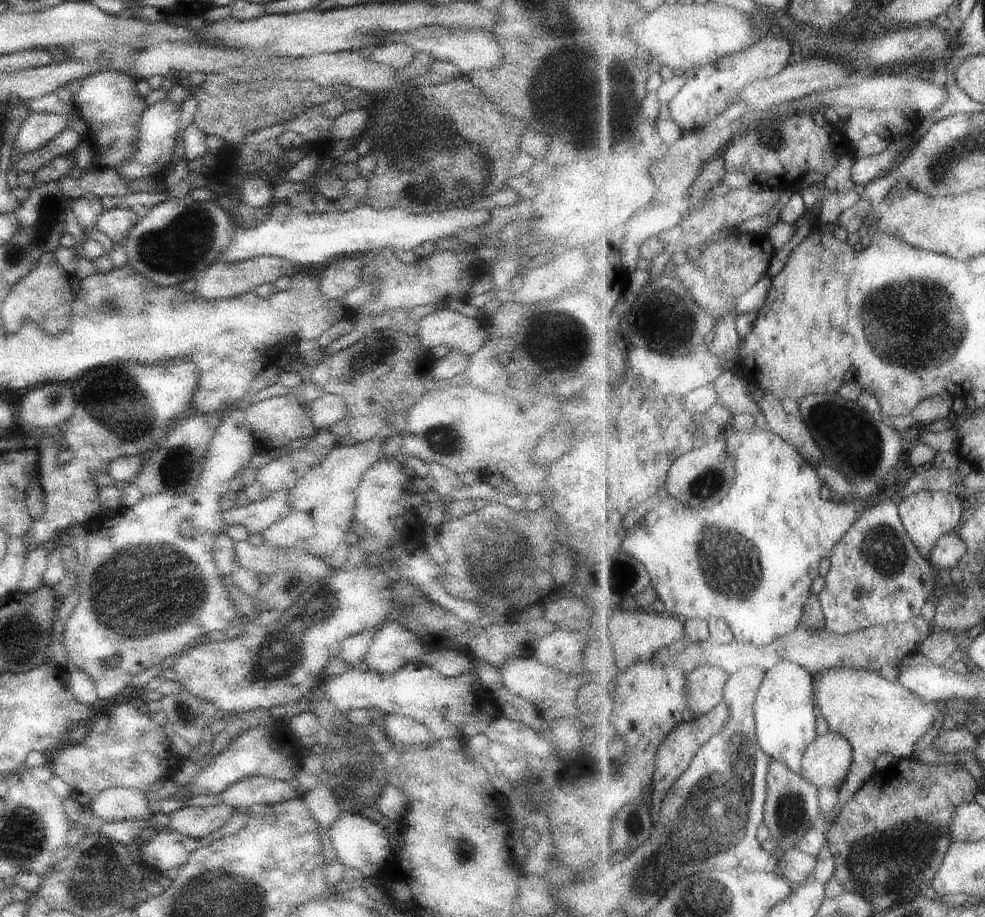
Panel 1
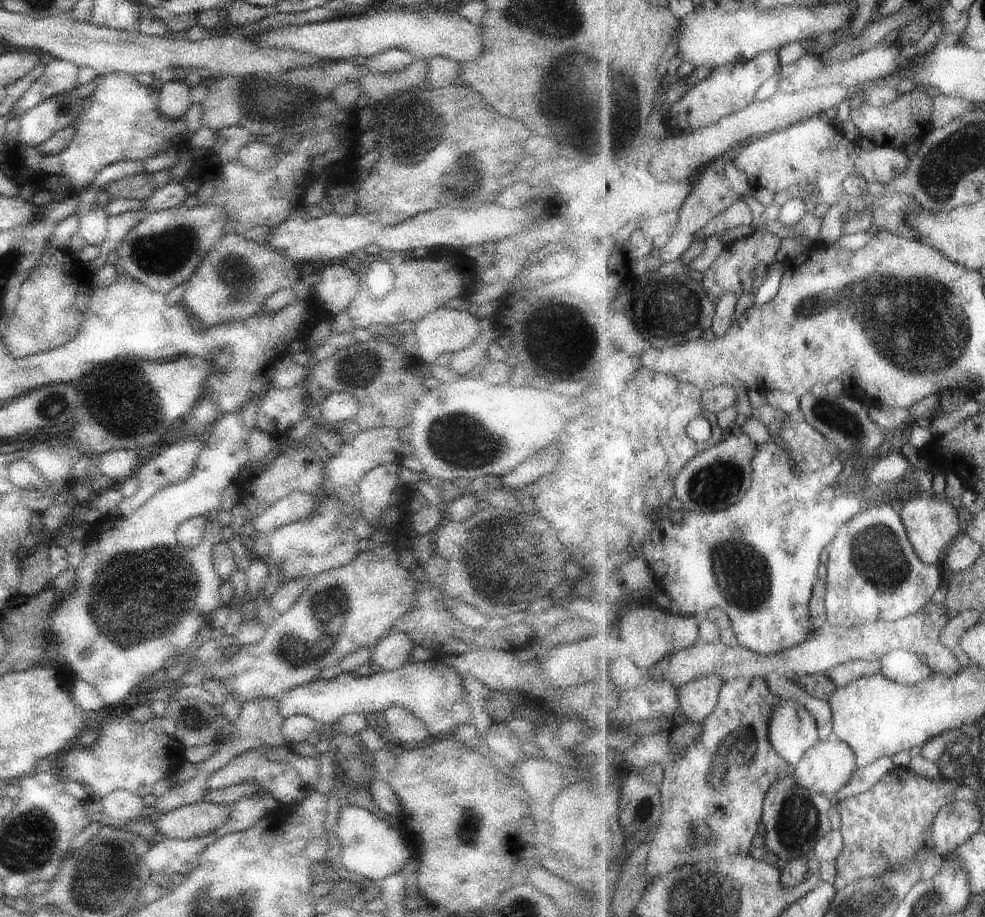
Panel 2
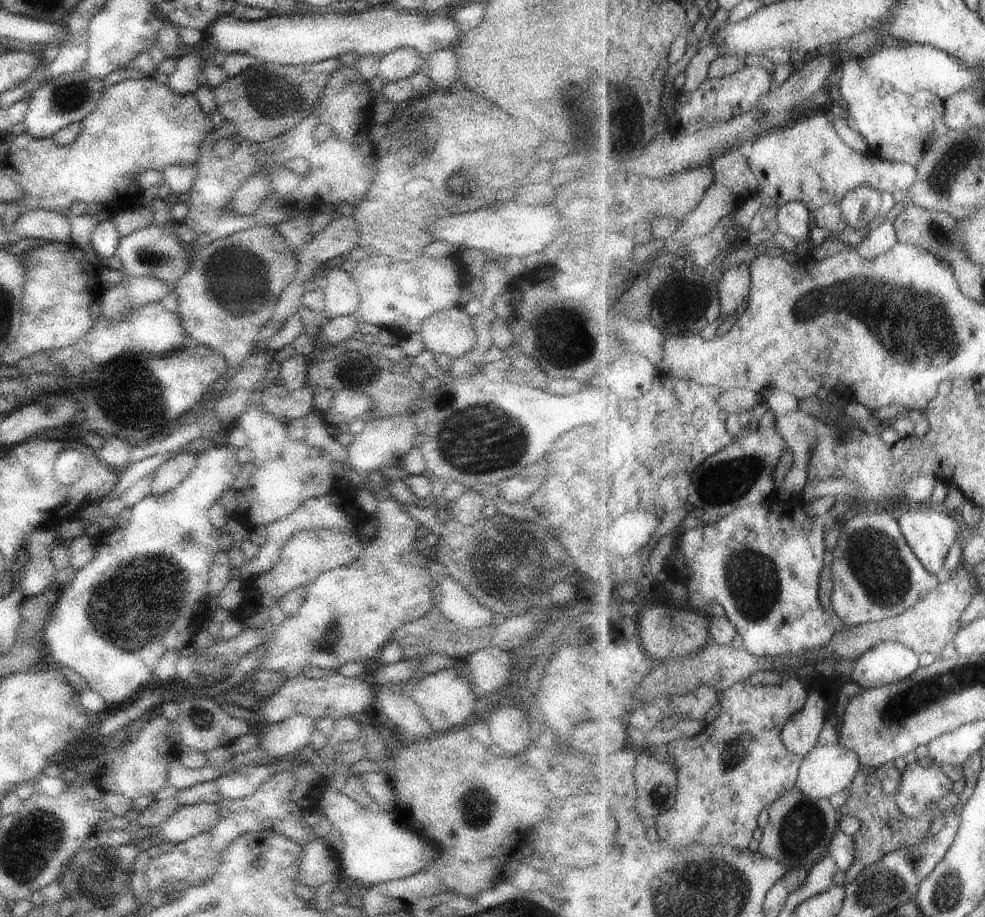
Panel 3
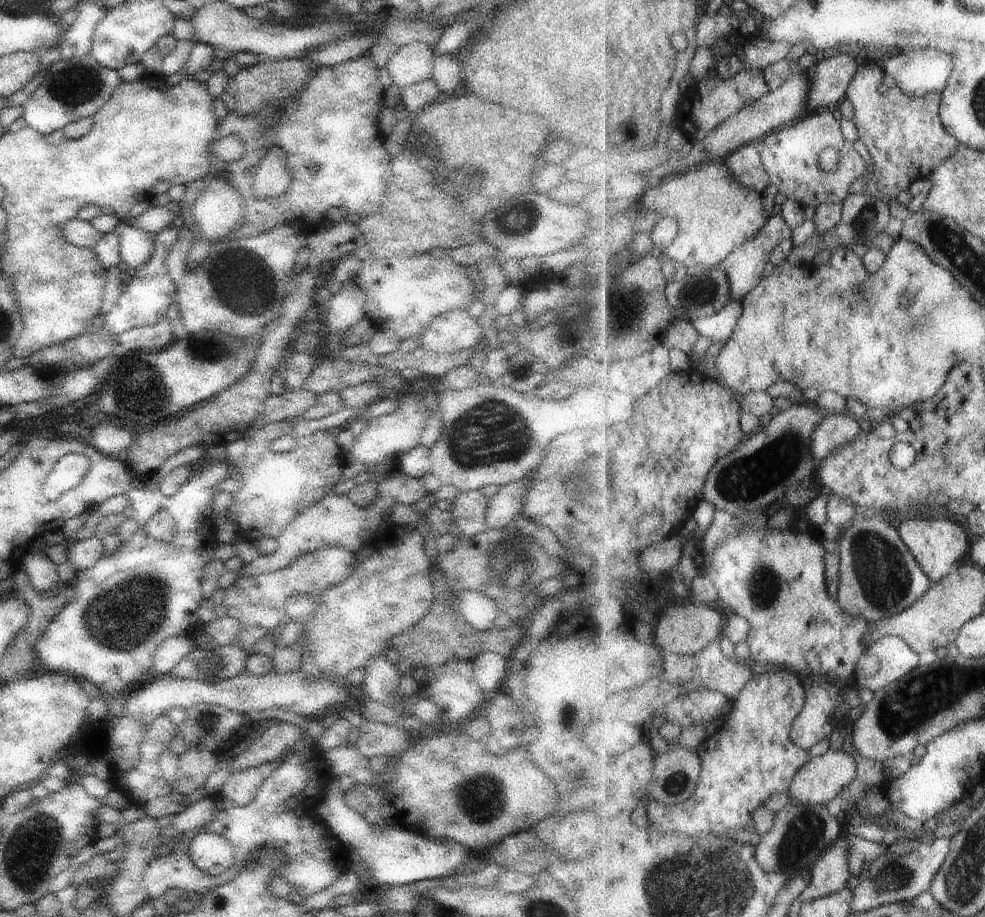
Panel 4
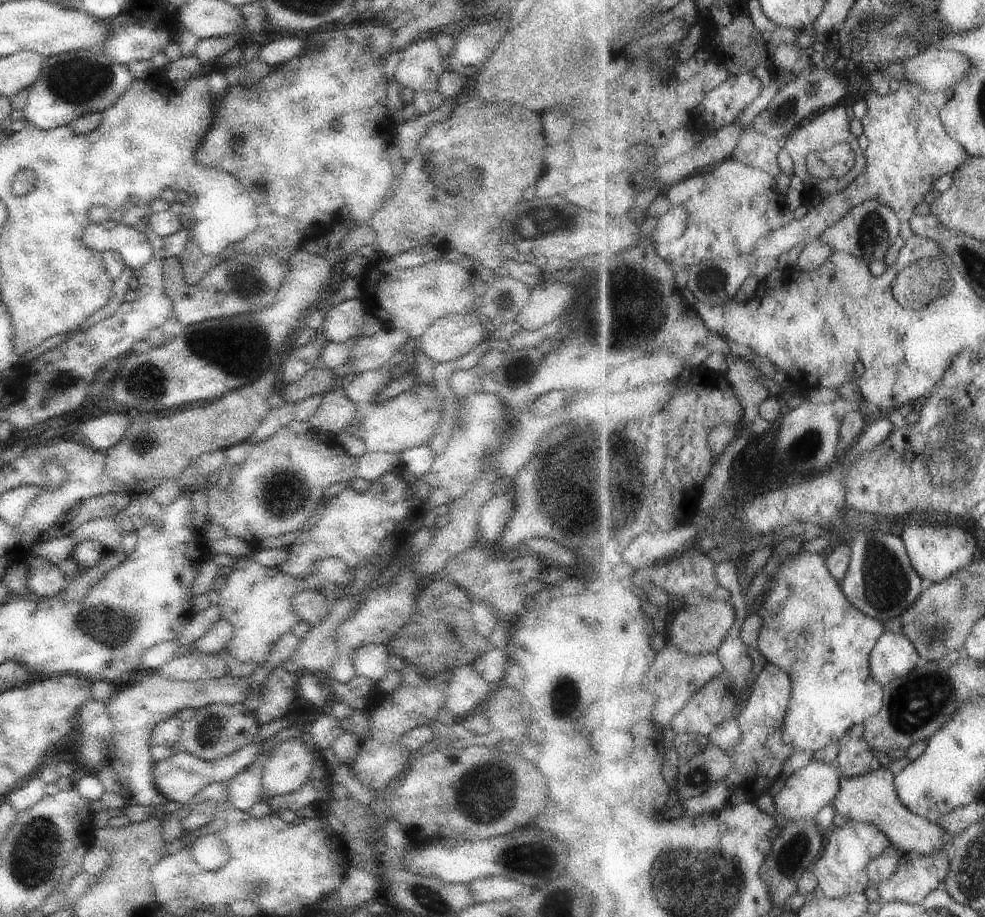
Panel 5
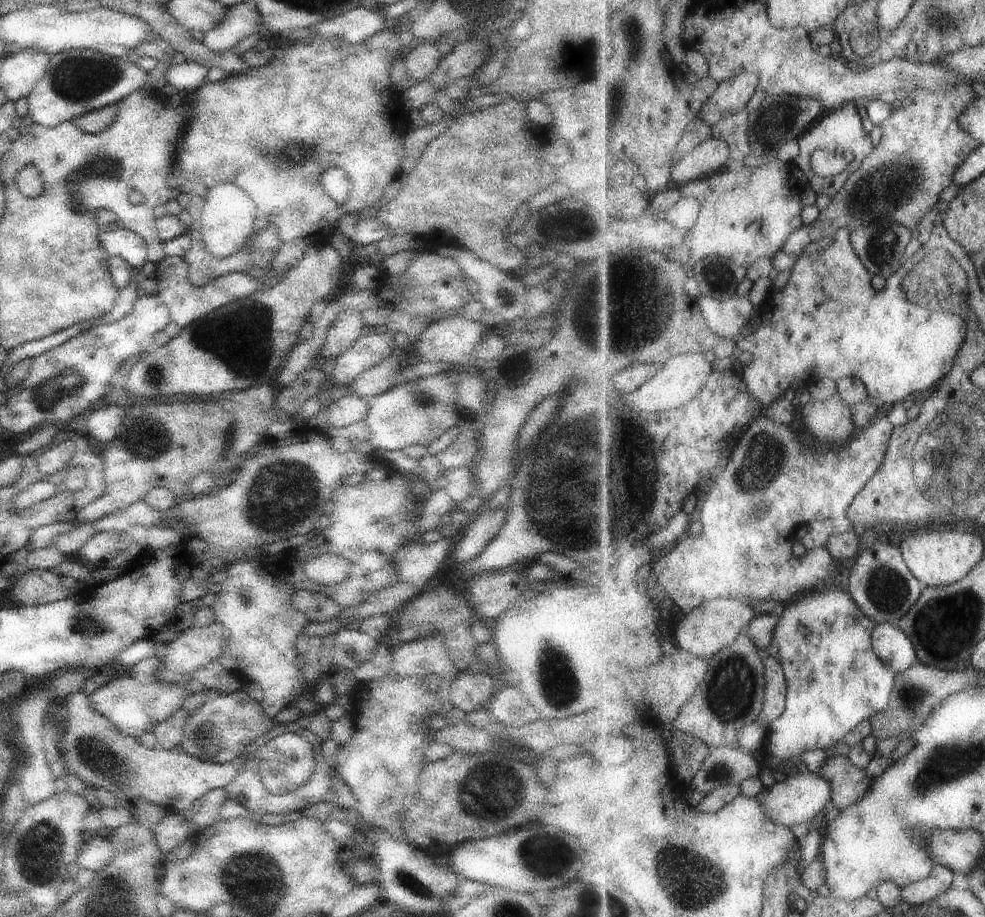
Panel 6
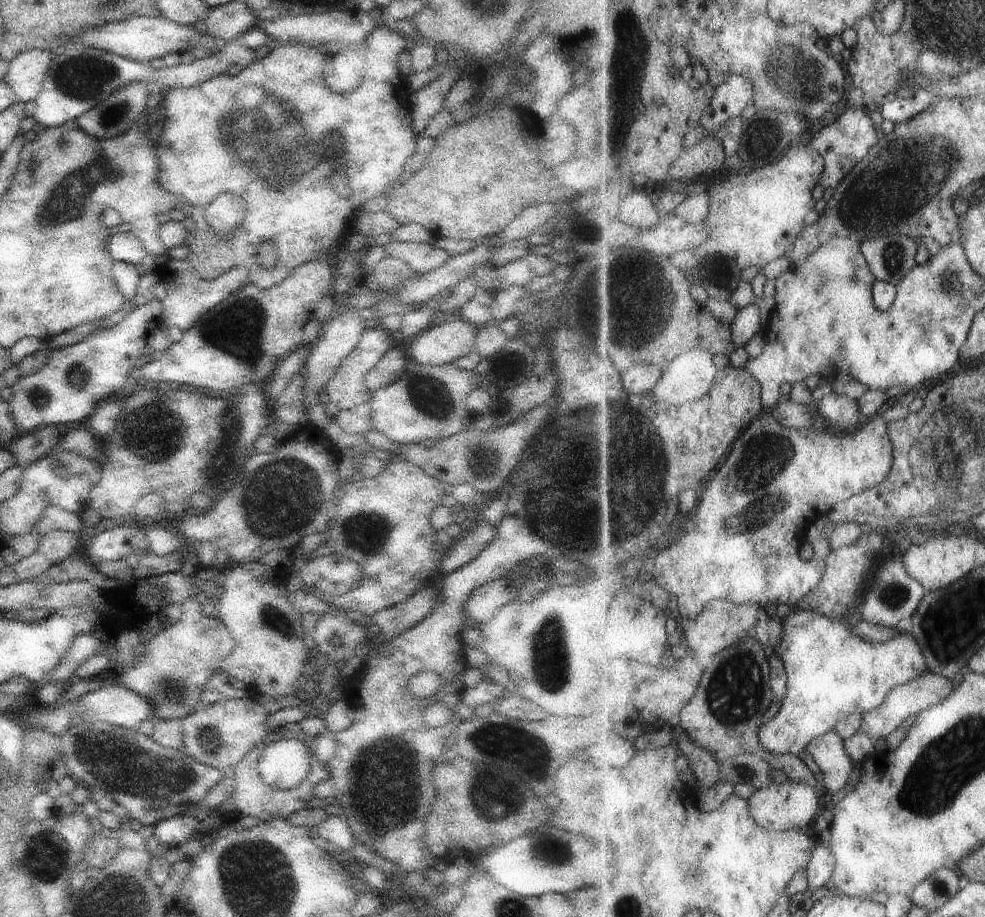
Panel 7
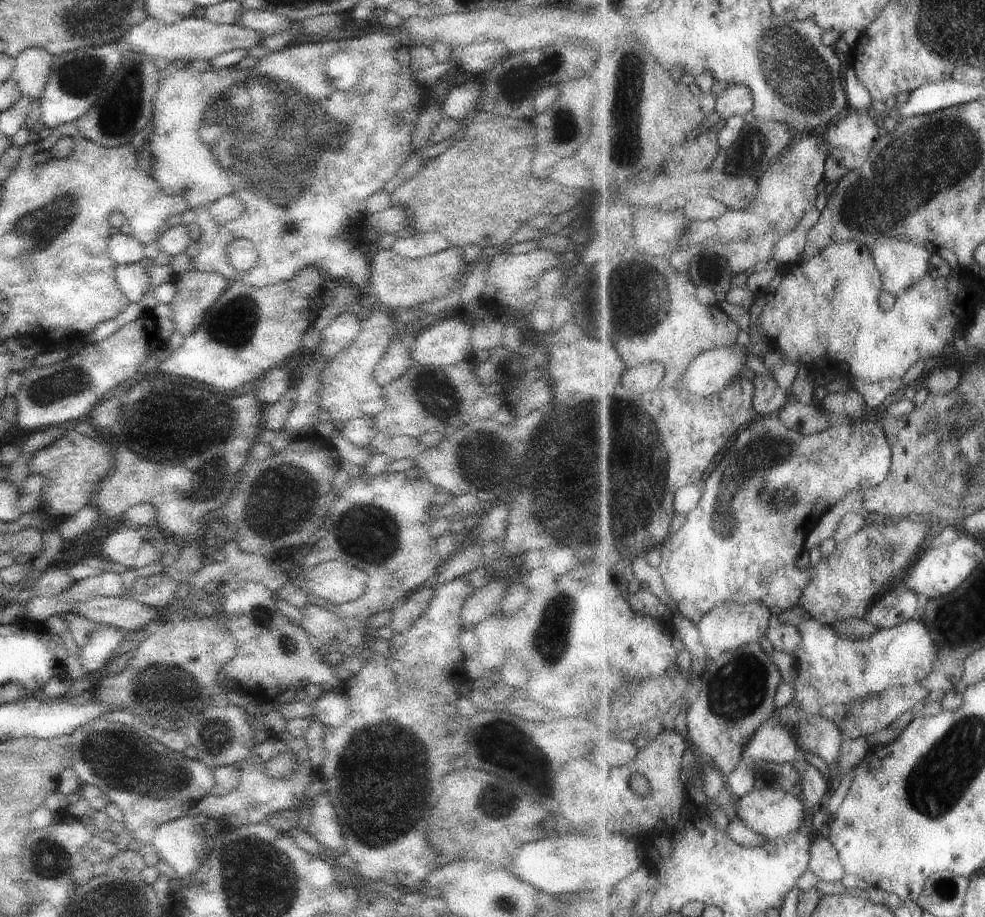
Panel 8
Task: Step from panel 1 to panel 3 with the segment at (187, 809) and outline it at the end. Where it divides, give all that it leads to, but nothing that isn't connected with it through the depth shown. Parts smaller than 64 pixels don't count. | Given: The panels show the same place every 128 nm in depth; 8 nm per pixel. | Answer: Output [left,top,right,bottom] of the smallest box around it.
[158,803,219,844]

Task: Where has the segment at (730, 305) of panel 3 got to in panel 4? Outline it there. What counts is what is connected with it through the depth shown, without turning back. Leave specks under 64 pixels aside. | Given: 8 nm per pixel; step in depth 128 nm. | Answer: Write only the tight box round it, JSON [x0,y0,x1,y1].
[720,215,793,301]

